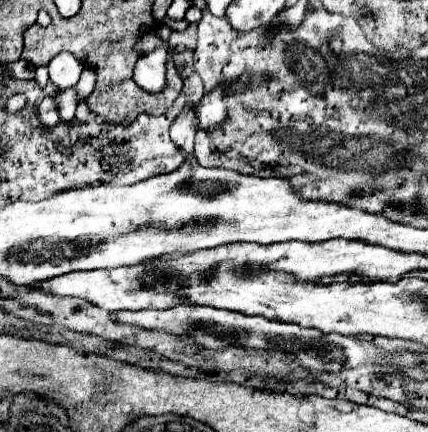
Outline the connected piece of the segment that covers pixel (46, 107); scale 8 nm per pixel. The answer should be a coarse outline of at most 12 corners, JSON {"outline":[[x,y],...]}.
{"outline":[[55,98],[39,102],[37,114],[45,128],[59,122]]}

